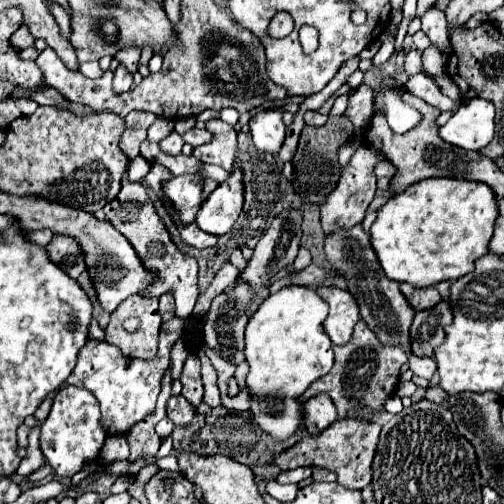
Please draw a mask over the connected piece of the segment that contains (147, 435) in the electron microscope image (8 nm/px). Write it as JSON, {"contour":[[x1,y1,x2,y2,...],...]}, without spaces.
{"contour":[[170,369,164,373,162,377,162,391,158,395,158,403,156,403,156,409,144,417,142,421,138,421,132,431,128,431,126,441,130,445,130,459,136,459,140,455,154,455,158,453,160,449,160,437,156,435,154,427,160,419,166,417,166,403,172,395,172,377,170,377]]}

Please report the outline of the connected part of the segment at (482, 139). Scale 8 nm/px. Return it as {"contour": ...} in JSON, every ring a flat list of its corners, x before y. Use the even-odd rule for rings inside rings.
{"contour":[[462,99,458,111,440,127,440,137,462,149,480,151,494,137,494,107,484,99]]}

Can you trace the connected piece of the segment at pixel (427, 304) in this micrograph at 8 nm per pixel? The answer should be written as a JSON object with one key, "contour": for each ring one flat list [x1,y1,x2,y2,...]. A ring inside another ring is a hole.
{"contour":[[402,283,402,285,400,285,400,291,404,293,404,297,408,299,408,303,410,303,416,311,430,309,430,307,434,307,436,303,440,303,440,299,442,299,436,287,426,287,424,291,416,291,416,287,408,287,408,283]]}

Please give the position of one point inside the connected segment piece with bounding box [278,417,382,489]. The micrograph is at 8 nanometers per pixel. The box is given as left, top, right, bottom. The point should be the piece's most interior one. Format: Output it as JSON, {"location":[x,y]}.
{"location":[346,447]}

